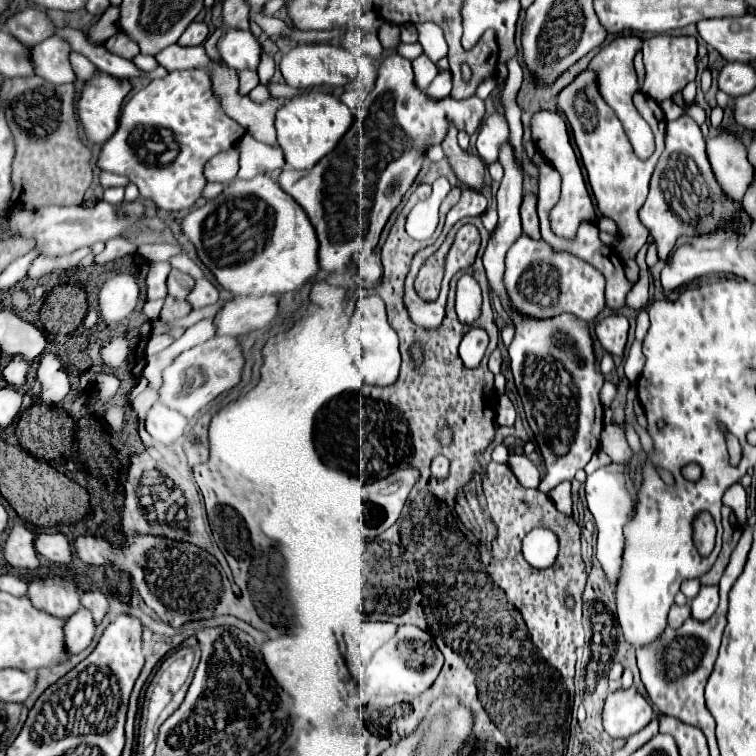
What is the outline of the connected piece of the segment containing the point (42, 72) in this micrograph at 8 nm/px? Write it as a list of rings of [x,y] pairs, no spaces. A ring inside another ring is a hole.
[[[52,36],[44,40],[36,48],[32,48],[32,60],[36,64],[36,74],[46,78],[52,84],[76,82],[78,76],[72,68],[70,54],[72,54],[72,46],[64,38]]]

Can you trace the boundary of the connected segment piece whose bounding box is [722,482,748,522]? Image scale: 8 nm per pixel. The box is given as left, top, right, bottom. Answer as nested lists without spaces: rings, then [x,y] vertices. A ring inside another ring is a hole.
[[[738,482],[732,484],[732,486],[724,492],[722,502],[734,510],[734,514],[738,516],[740,522],[746,520],[746,506],[748,506],[748,500],[746,500],[746,492],[744,492],[744,488],[742,488]]]

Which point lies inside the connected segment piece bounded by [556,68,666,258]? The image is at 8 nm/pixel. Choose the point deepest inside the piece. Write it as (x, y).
(619, 179)

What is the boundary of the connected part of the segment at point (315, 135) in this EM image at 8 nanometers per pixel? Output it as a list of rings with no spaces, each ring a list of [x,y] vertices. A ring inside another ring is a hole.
[[[308,92],[292,98],[276,112],[278,144],[284,150],[286,164],[294,170],[310,170],[322,156],[334,150],[338,140],[352,124],[350,108],[328,92]]]

